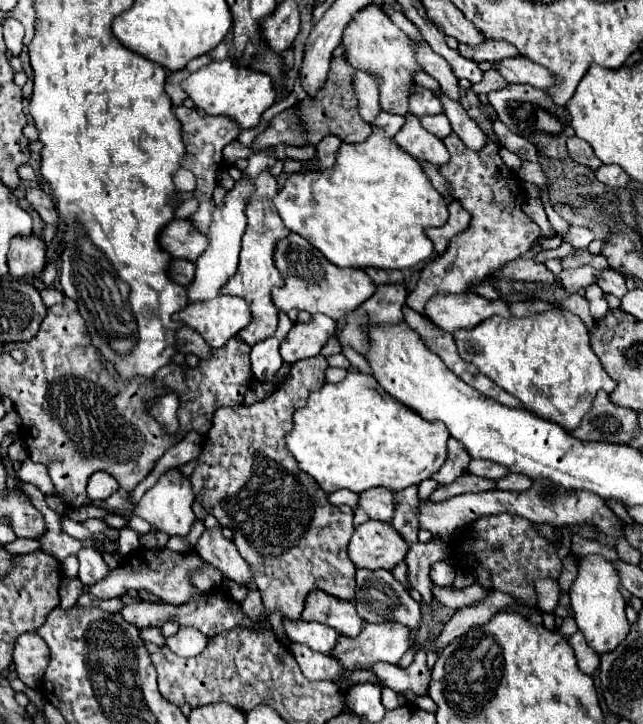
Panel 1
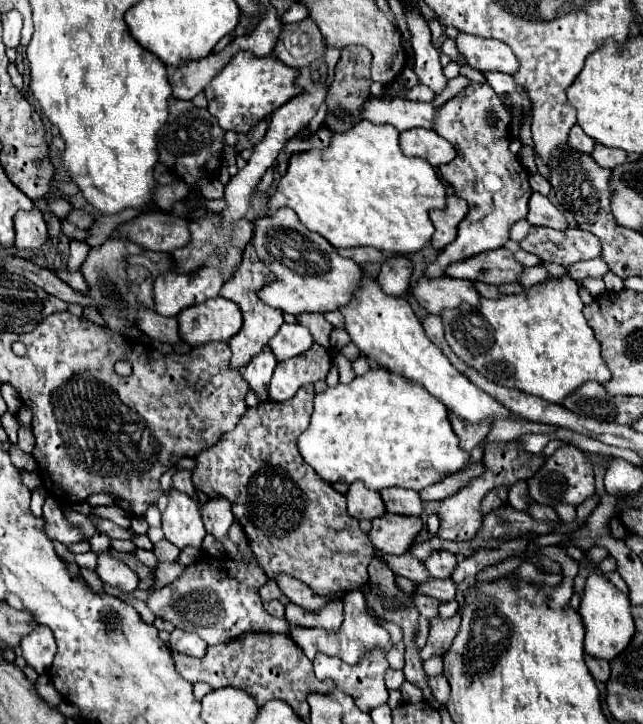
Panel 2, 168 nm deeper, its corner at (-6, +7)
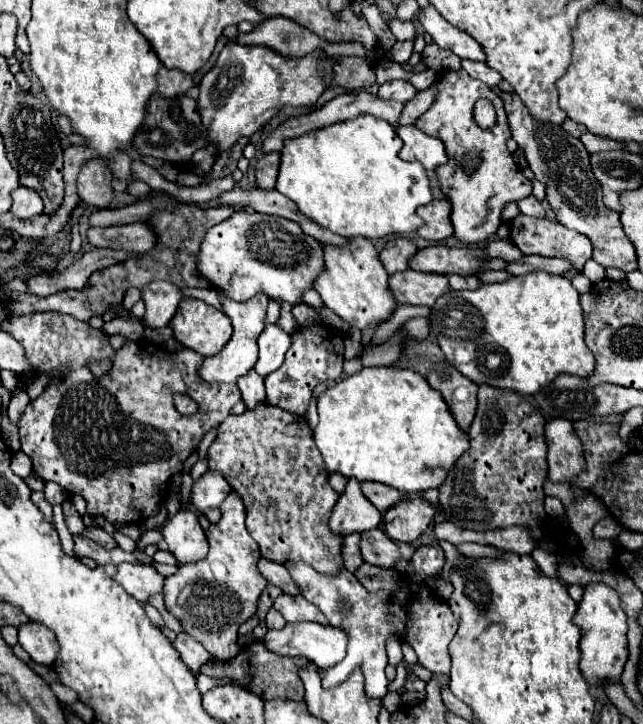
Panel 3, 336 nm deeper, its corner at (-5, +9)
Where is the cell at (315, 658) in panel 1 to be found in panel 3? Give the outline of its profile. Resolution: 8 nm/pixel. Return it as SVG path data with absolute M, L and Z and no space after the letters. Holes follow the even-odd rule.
M286 563L286 567L290 575L294 575L294 581L302 591L302 597L314 603L326 615L331 626L350 633L348 653L344 659L332 667L320 669L322 685L326 689L332 689L338 683L346 681L348 675L358 667L364 673L364 695L368 699L384 699L384 695L388 693L388 679L384 673L388 657L384 641L390 633L400 635L404 643L414 643L414 651L422 667L430 669L432 673L450 673L448 643L456 635L458 621L452 615L448 603L440 599L426 583L420 583L412 577L404 577L400 591L394 595L366 593L366 589L350 571L342 571L342 575L326 579L324 575L316 575L312 567L306 567L306 563ZM342 599L346 599L346 603L351 605L351 612L342 613Z

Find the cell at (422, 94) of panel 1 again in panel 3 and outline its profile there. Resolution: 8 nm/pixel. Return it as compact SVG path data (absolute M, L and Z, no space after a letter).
M396 79L396 81L388 81L384 85L380 85L380 91L378 91L378 97L382 99L394 99L394 101L400 101L400 103L408 103L410 99L414 99L416 95L416 87L404 79Z

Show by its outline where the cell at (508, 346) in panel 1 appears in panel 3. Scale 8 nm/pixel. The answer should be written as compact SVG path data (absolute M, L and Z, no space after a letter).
M542 271L528 273L504 283L482 285L474 291L462 289L442 295L432 307L430 327L436 333L448 361L476 385L490 385L532 397L562 373L586 377L596 369L596 359L584 343L584 317L578 297L580 293L566 277L546 275Z

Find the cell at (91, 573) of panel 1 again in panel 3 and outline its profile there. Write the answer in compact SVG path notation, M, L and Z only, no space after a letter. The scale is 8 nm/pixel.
M118 563L112 579L120 583L140 603L146 603L148 597L152 597L154 593L160 593L164 583L164 577L148 563L146 565Z

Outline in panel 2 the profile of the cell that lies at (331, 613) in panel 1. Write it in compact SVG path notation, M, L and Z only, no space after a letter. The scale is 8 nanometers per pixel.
M279 573L279 577L275 577L275 583L283 591L283 595L289 597L291 603L295 603L307 611L317 611L319 607L333 601L333 597L321 597L321 595L313 593L307 585L303 585L303 581L295 581L295 577L287 577L285 573Z

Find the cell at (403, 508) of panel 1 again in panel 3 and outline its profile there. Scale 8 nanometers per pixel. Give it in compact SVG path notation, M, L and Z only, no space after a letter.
M366 481L366 483L362 483L362 493L380 511L386 511L388 507L394 507L396 503L402 501L402 493L398 489L394 489L394 487L390 487L390 485L384 485L384 483Z

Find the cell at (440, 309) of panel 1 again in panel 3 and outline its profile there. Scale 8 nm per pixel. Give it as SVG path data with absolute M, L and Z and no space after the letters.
M404 271L390 277L390 289L398 303L410 305L426 305L434 307L436 299L450 291L450 283L446 275L436 273L418 273L418 271Z

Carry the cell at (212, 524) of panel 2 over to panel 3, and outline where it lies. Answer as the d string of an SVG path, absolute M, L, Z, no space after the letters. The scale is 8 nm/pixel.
M206 471L202 479L196 481L192 487L192 503L200 513L204 513L212 507L220 507L222 501L228 497L228 493L230 487L226 479L222 479L222 475L214 471Z

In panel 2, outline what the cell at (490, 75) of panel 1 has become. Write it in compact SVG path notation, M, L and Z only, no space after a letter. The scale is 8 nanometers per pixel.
M455 77L455 79L451 79L449 83L447 83L447 89L441 93L441 95L437 95L435 97L435 101L433 101L433 105L437 105L437 107L441 107L443 103L447 103L451 97L455 97L459 91L463 91L465 87L467 87L467 83L469 83L469 79L465 79L465 77Z

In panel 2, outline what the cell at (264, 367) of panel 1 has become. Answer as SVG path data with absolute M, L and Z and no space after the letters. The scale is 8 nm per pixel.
M265 347L259 355L255 355L251 359L251 363L241 371L243 379L247 379L251 391L255 391L255 395L259 397L259 401L267 401L267 389L269 389L269 381L273 375L277 361L271 353L269 347Z

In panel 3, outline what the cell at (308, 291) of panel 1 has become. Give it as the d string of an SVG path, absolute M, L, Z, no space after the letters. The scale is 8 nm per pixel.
M236 211L230 219L218 223L218 227L212 227L202 241L202 271L206 271L206 275L210 275L214 283L218 283L216 289L226 291L226 295L230 295L232 299L252 299L254 295L264 293L270 299L280 299L296 305L302 303L304 291L314 287L314 281L322 273L322 269L324 245L314 237L306 235L298 223L284 217Z

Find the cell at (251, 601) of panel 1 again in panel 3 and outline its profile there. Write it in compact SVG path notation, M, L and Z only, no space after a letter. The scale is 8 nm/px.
M270 609L268 615L266 615L266 625L268 625L268 629L282 629L282 627L286 625L286 621L284 621L284 617L280 615L280 611Z

